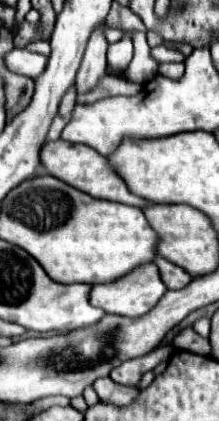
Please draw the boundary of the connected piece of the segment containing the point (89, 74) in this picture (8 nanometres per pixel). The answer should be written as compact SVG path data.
M101 21L97 25L97 29L91 33L91 37L87 41L87 49L85 49L81 67L77 71L77 79L75 79L77 93L87 93L105 75L105 69L107 69L105 53L107 53L109 43L103 35L103 29L105 29L105 21Z

